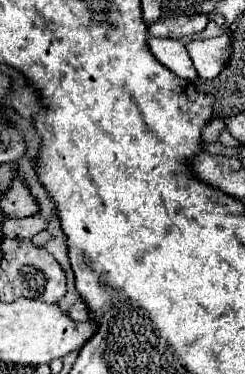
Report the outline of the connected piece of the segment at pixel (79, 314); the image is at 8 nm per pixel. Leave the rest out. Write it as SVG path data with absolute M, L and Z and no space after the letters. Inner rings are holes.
M79 298L73 306L71 306L71 310L69 310L69 316L73 316L73 320L87 320L89 318L89 306Z

